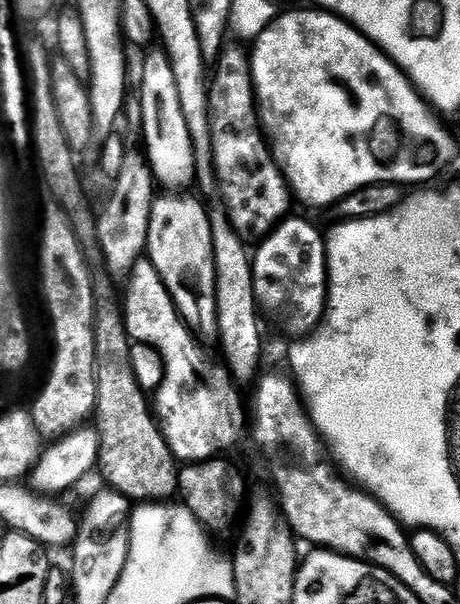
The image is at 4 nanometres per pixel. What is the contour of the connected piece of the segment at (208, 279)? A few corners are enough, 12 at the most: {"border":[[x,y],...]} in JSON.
{"border":[[155,198],[146,253],[184,324],[217,334],[212,219]]}

